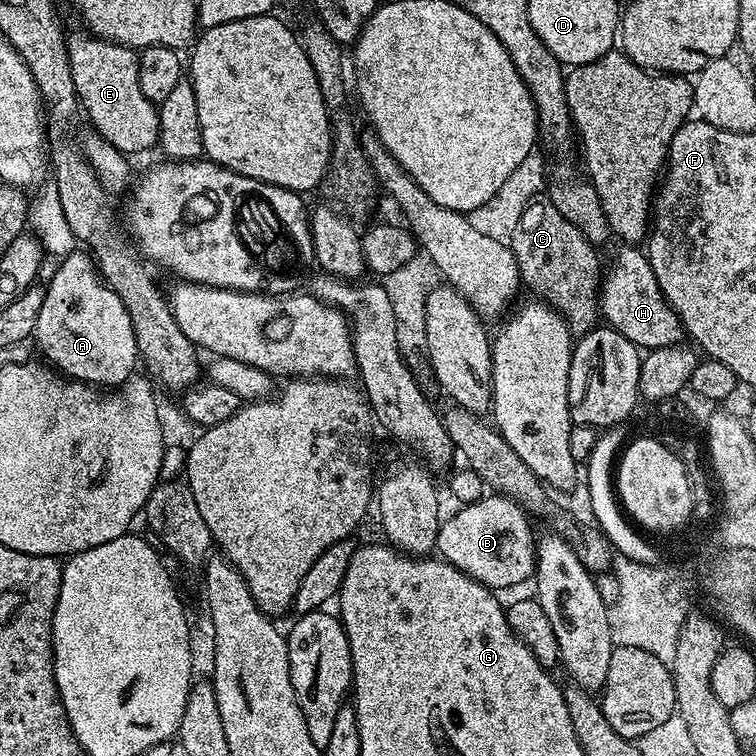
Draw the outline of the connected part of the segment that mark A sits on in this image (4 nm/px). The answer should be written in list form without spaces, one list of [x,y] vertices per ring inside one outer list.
[[[75,250],[60,260],[53,280],[46,284],[42,310],[34,333],[35,343],[40,343],[44,351],[43,359],[55,366],[63,375],[93,386],[119,386],[133,375],[135,364],[138,364],[136,339],[126,314],[126,306],[114,294],[111,288],[100,279],[94,260],[87,251]]]

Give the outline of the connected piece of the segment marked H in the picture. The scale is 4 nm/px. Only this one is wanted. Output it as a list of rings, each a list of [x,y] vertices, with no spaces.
[[[620,246],[612,265],[607,265],[600,286],[600,315],[607,327],[620,332],[641,350],[674,347],[686,336],[678,314],[666,302],[658,278],[654,278],[647,255],[636,246]]]

